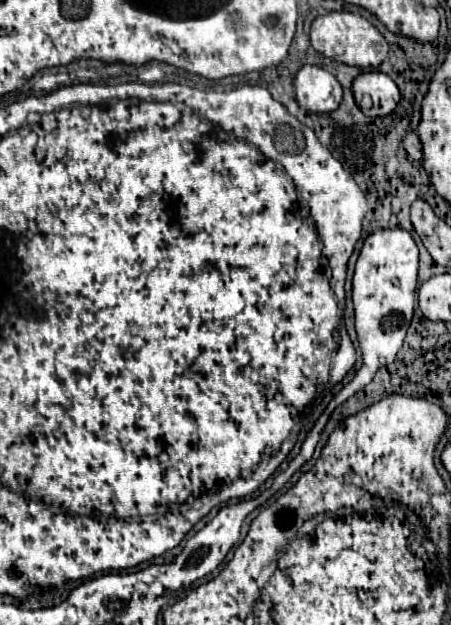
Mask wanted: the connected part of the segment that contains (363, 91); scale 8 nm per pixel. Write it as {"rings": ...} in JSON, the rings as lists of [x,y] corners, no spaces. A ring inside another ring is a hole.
{"rings":[[[362,72],[352,86],[356,104],[366,116],[388,116],[400,102],[400,90],[384,72]]]}

